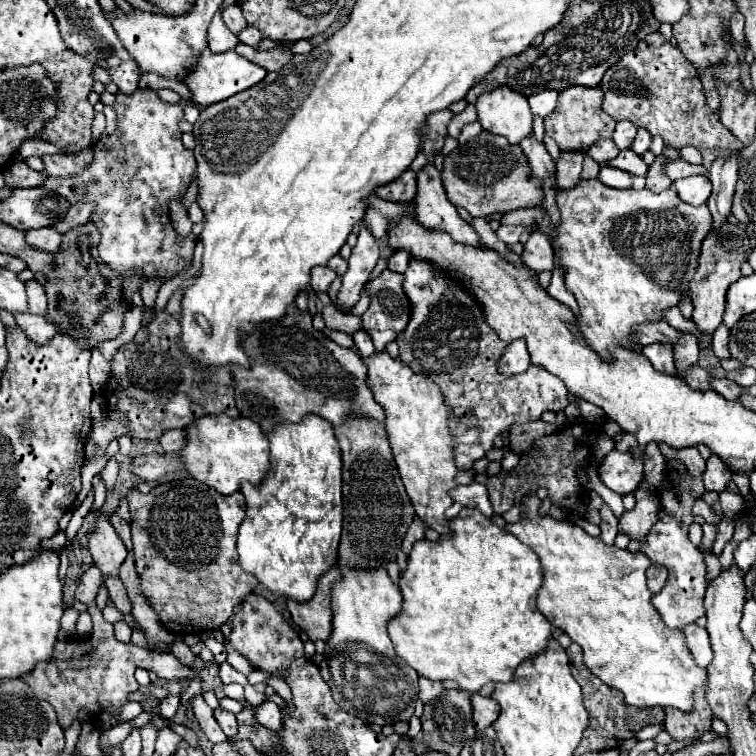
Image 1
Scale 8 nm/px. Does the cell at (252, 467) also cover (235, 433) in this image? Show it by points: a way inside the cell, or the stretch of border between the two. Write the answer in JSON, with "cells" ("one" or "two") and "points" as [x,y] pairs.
{"cells":"one","points":[[232,454]]}

